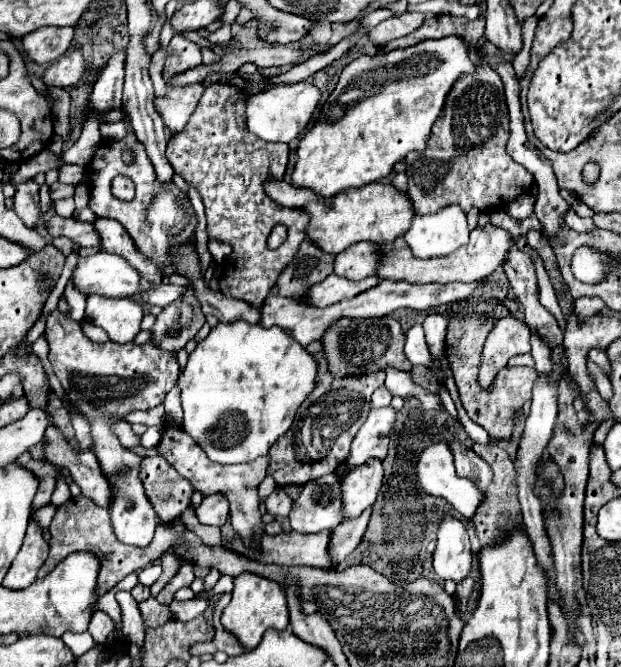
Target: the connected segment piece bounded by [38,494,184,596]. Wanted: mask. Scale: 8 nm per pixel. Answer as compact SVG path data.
M76 496L70 498L66 504L62 504L56 510L56 516L52 518L50 524L50 556L44 562L44 566L38 572L38 578L48 576L54 566L64 560L68 554L72 552L92 552L98 560L100 560L100 572L98 572L98 582L96 582L96 596L106 594L108 590L112 590L122 578L126 578L132 572L138 572L142 568L146 568L154 558L162 556L162 552L166 552L172 544L176 544L176 532L174 528L182 528L184 524L180 522L180 518L176 518L172 524L160 524L156 528L156 536L152 540L152 544L148 548L132 548L132 546L124 546L116 540L114 530L112 530L112 522L110 522L110 514L106 508L100 508L96 504L92 504L92 500L88 500L86 496Z

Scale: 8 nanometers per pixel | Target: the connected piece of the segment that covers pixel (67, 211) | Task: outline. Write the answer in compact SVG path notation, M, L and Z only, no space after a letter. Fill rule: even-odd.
M71 197L64 201L56 201L54 209L58 216L70 218L75 209L74 199Z

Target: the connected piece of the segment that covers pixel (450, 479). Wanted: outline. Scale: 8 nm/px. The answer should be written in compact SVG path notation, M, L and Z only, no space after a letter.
M432 444L430 448L426 448L420 454L420 460L416 462L416 476L418 476L418 484L424 492L444 498L456 512L460 512L464 518L474 518L478 506L484 502L484 494L478 490L478 486L468 480L468 478L460 478L454 470L454 460L452 460L452 452L446 444Z

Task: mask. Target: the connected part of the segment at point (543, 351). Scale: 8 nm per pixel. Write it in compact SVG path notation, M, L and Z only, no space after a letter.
M530 330L530 334L532 334L532 358L534 358L534 362L536 362L536 370L540 370L540 372L546 372L548 370L548 346L546 346L546 342L542 340L542 336L540 334L534 334L534 330Z

